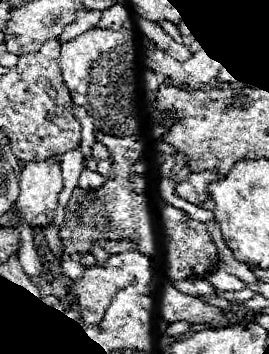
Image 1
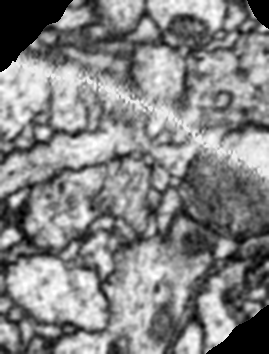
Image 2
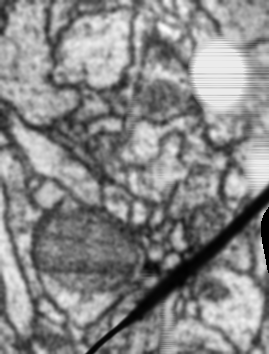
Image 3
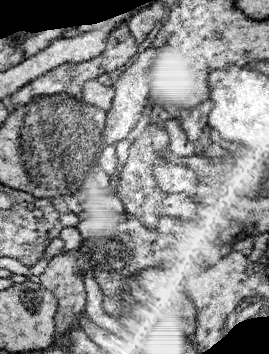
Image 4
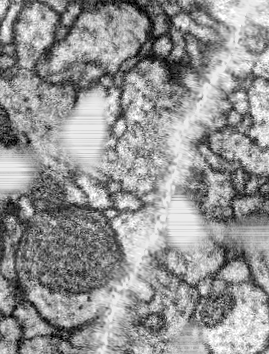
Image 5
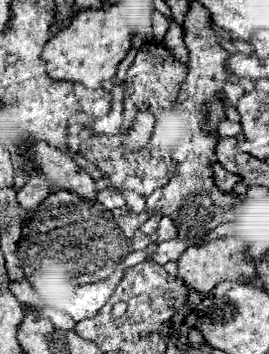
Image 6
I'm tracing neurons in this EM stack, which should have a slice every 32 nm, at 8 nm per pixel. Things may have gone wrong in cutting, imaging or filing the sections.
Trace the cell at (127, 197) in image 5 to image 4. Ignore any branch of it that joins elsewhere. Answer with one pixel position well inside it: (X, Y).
(108, 160)

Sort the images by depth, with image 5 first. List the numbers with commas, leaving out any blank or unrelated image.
5, 2, 1, 6, 4, 3

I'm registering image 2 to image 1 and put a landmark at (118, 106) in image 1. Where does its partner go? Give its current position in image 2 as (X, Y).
(224, 168)

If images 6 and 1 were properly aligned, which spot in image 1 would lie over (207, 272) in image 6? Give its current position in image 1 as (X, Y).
(33, 189)

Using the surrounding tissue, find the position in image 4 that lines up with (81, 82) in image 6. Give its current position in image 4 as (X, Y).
(213, 107)

